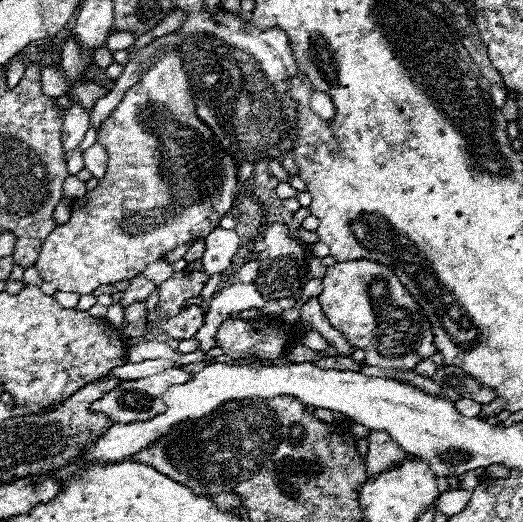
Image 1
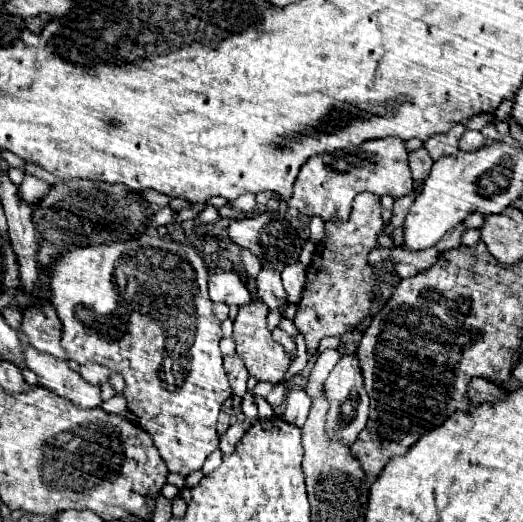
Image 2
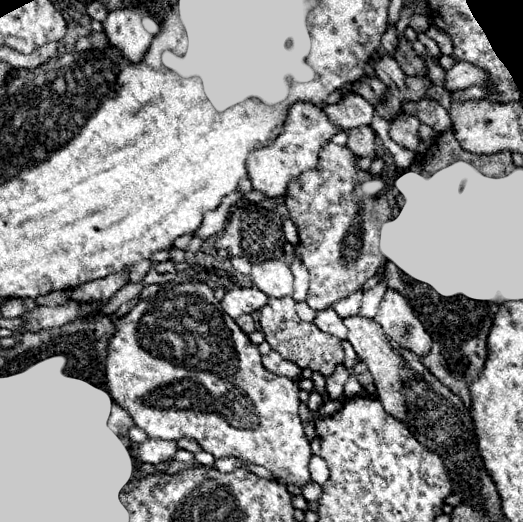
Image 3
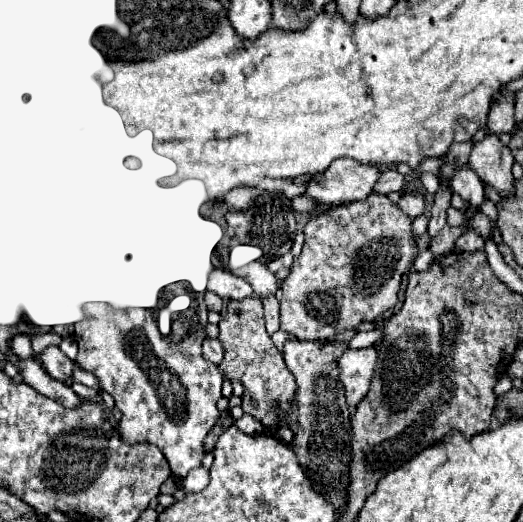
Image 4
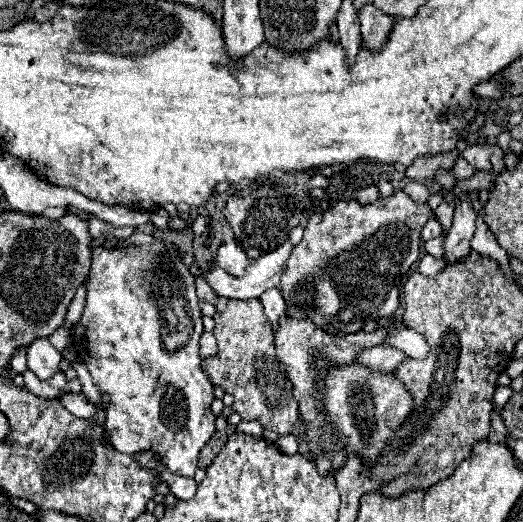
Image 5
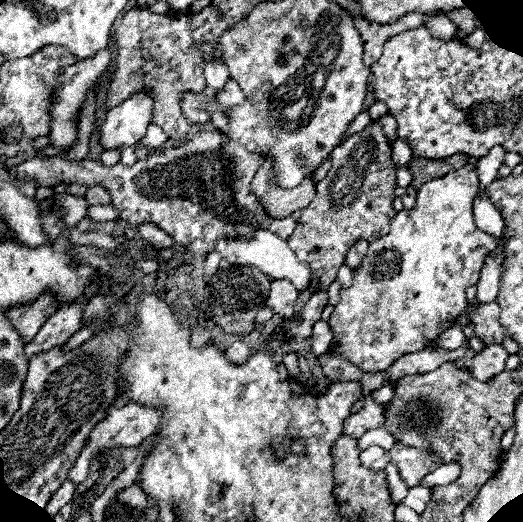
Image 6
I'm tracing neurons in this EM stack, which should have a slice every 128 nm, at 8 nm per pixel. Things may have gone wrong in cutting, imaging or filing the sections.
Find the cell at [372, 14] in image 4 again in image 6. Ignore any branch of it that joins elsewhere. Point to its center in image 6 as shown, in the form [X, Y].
[27, 319]

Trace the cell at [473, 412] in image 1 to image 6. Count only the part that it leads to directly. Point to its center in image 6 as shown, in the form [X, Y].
[125, 124]

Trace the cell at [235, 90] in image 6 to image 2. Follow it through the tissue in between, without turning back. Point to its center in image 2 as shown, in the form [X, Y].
[350, 404]

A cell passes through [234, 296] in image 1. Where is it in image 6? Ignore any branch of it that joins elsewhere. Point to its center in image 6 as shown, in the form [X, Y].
[282, 297]

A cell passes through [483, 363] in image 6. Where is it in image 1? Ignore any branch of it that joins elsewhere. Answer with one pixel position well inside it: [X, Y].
[94, 159]

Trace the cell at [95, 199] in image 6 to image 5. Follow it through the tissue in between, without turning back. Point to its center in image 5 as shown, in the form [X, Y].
[417, 190]

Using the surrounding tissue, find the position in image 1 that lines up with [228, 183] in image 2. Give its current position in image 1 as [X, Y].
[320, 199]

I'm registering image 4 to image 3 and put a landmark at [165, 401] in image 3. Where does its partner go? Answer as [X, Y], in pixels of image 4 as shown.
[108, 333]

